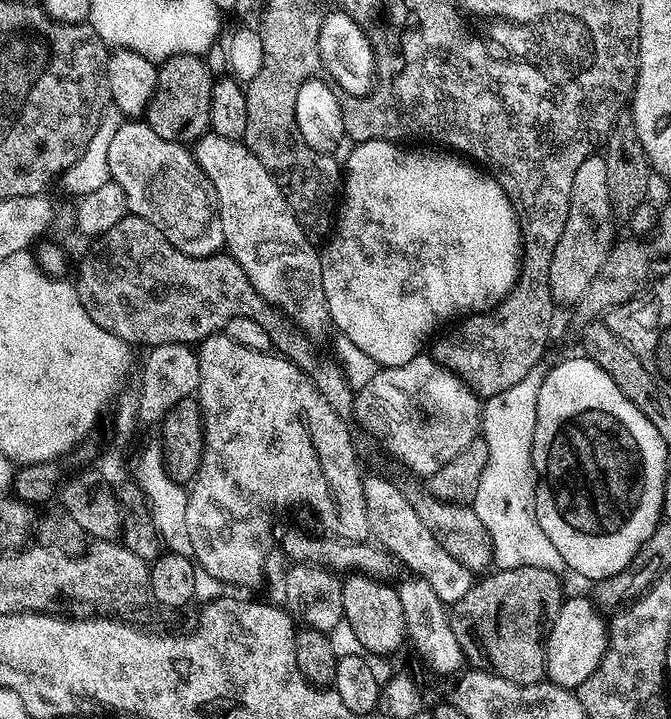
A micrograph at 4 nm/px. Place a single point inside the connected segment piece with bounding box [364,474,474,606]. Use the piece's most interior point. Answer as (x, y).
(396, 528)

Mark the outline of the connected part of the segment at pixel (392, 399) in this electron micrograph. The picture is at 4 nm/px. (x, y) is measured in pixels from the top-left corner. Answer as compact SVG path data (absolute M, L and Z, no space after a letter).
M428 354L418 355L402 366L380 368L374 378L355 393L355 416L374 439L381 440L385 448L412 471L409 473L420 478L431 478L442 470L447 463L458 458L482 432L481 397L456 373L441 366Z

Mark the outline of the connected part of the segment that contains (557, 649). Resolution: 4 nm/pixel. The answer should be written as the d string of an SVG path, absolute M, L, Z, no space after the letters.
M569 595L546 632L546 676L560 687L579 689L580 684L598 670L602 658L608 653L609 621L589 597L588 600L584 596Z

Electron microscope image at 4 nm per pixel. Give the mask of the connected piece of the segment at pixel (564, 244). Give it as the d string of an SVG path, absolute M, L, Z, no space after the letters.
M593 154L586 158L586 162L582 162L582 166L578 166L578 174L574 174L574 190L570 190L570 214L566 218L566 230L562 230L562 238L558 238L558 246L550 264L552 296L561 305L575 305L582 294L586 294L586 286L594 282L594 274L602 270L606 254L610 254L612 245L618 239L618 213L612 205L608 189L610 177L606 174L606 164L603 155Z

